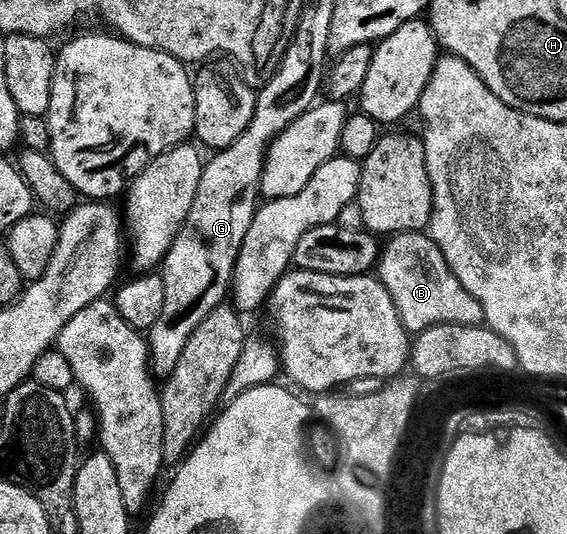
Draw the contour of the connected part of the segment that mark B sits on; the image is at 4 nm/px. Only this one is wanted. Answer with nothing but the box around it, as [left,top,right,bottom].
[378,232,483,334]

